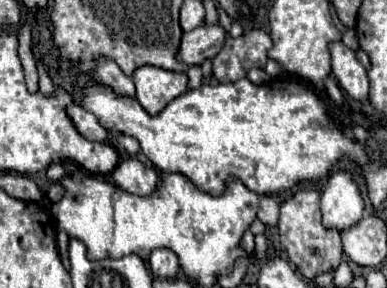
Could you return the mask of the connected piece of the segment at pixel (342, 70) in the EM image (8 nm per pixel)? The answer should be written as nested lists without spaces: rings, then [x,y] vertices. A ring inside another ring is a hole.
[[[331,41],[331,67],[339,81],[339,87],[355,101],[365,101],[369,97],[369,79],[365,67],[357,61],[355,53],[343,41]]]

